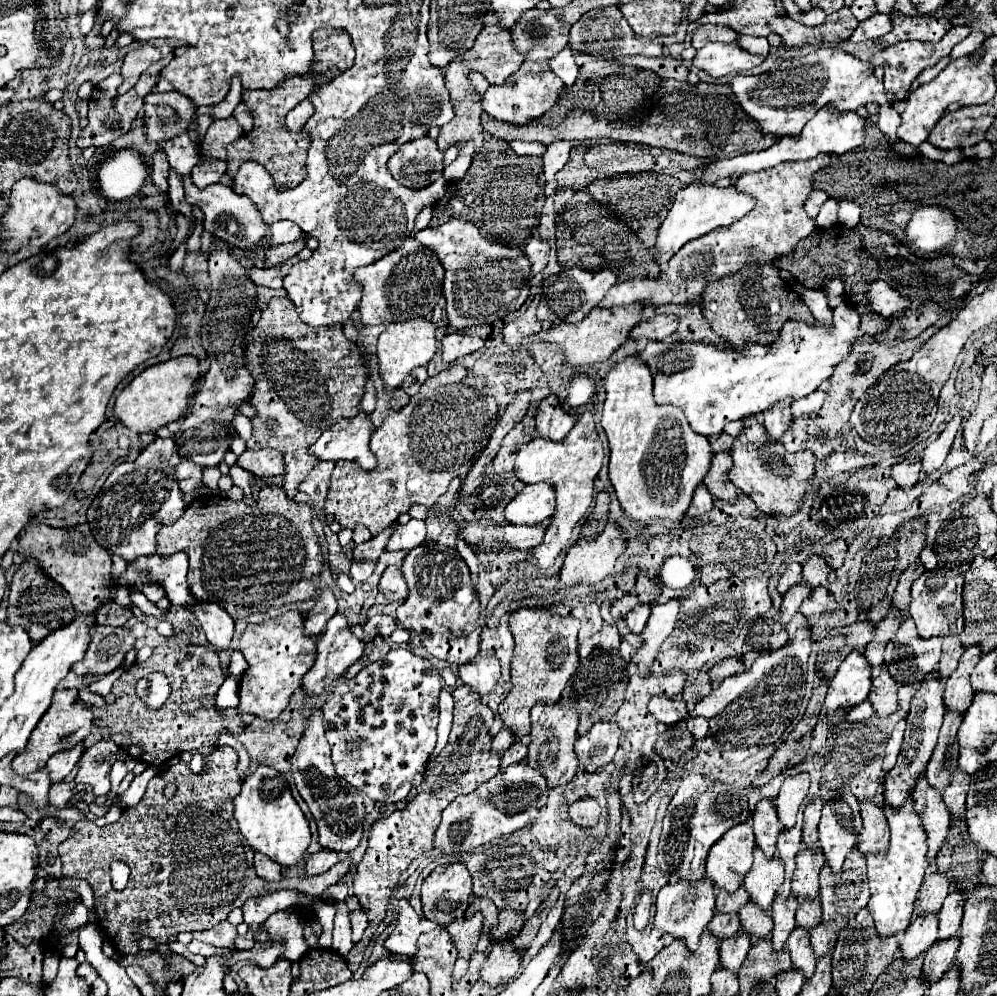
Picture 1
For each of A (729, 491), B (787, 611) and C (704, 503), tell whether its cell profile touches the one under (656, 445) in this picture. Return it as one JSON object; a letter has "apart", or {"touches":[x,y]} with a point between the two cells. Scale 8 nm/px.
{"A":{"touches":[708,469]},"B":"apart","C":{"touches":[692,498]}}

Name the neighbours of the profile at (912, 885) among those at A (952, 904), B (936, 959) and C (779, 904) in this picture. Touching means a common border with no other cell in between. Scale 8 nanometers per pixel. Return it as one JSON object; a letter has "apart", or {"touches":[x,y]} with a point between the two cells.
{"A":"apart","B":"apart","C":"apart"}

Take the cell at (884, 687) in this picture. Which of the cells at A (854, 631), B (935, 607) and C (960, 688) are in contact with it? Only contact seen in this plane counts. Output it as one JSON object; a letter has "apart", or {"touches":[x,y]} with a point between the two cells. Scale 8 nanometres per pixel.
{"A":"apart","B":"apart","C":"apart"}

